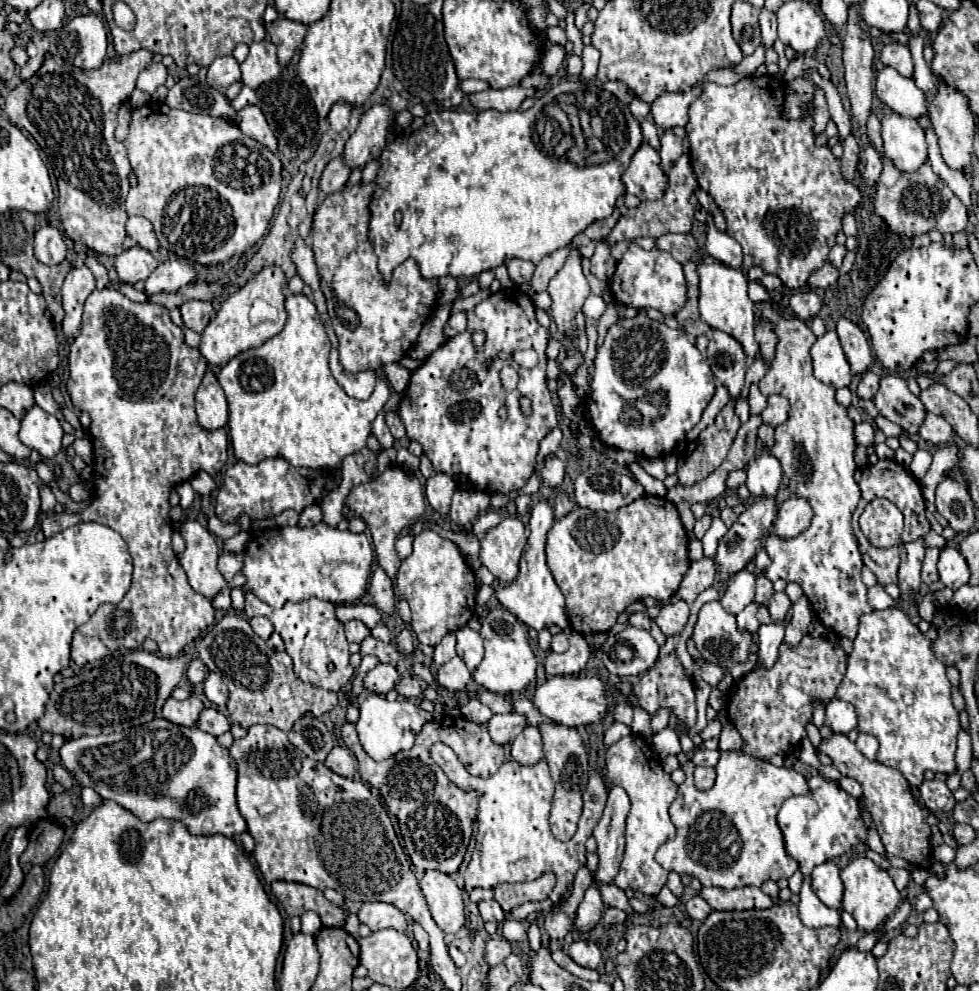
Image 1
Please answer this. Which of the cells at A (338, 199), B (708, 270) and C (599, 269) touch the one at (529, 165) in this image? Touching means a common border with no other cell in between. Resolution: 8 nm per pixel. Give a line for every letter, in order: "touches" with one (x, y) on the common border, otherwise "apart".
A: touches (376, 255)
B: apart
C: apart

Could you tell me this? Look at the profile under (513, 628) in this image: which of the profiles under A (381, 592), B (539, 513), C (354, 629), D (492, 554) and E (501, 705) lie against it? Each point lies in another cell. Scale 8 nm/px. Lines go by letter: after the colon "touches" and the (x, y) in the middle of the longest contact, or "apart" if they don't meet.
A: apart
B: touches (514, 615)
C: apart
D: apart
E: touches (496, 693)

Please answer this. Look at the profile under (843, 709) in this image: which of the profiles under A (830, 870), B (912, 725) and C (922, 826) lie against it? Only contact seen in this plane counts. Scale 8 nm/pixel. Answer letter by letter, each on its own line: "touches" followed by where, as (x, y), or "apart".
A: apart
B: touches (853, 707)
C: touches (839, 733)

